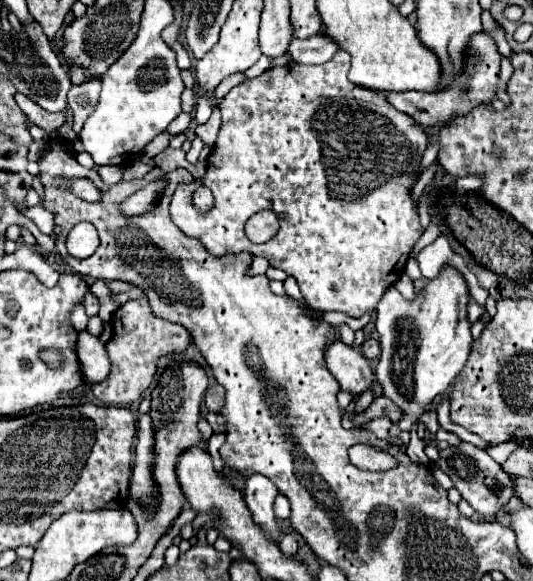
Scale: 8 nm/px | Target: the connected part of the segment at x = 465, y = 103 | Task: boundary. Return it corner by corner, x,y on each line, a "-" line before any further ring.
476,34
470,42
470,48
468,48
468,54
466,54
466,62
464,62
464,72
458,74
450,88
446,90
440,90
440,92
400,92
400,94
388,94
388,102
412,116
420,126
424,128
430,128
434,132
426,152
424,152
424,158
422,158
422,168
420,172
424,172
428,166
432,166
436,162
436,156
438,156
438,130
444,122
448,122
448,118
454,118
454,116
464,116
468,110
472,110
474,106
480,106
480,104
488,104
496,98
496,86
498,86
498,74
500,74
500,60
502,56
498,54
498,48
494,44
494,40
488,36
488,34

